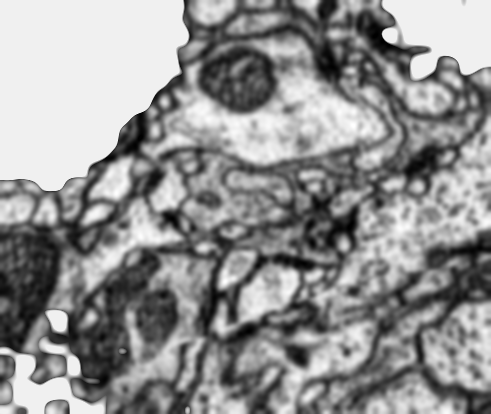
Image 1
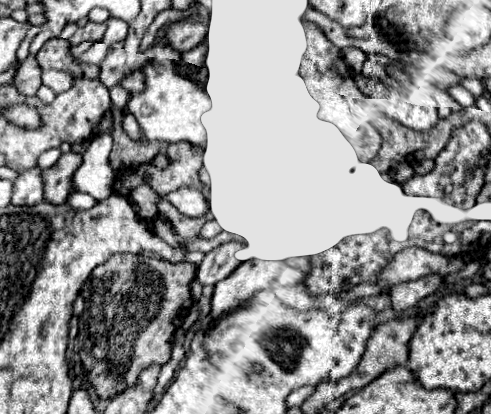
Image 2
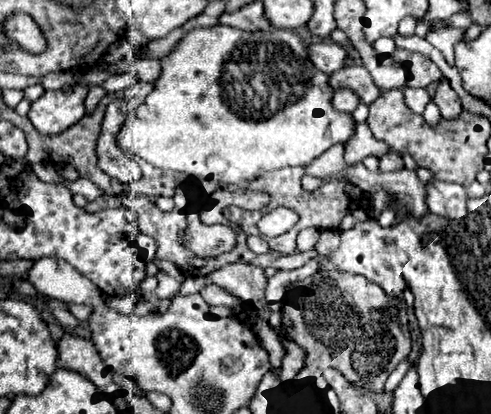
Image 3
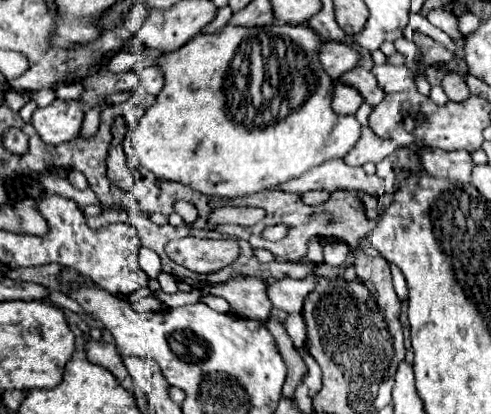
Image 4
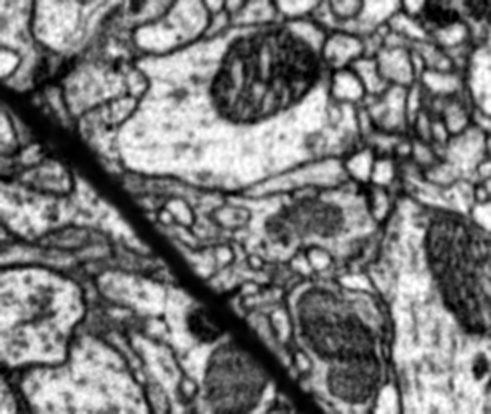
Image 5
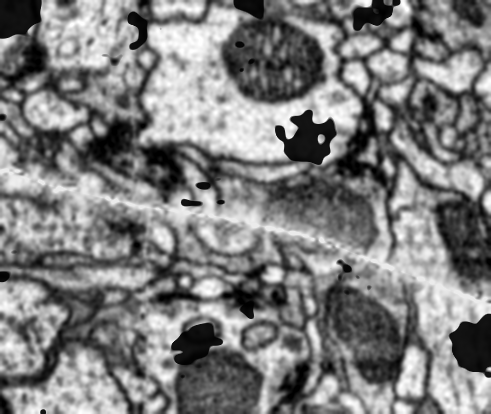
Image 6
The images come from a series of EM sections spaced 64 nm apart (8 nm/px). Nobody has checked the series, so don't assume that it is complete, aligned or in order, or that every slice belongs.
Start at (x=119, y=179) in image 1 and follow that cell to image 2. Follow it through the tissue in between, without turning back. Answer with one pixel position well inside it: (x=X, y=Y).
(x=93, y=178)

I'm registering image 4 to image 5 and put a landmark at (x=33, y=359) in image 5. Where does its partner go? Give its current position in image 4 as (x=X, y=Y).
(x=27, y=383)

